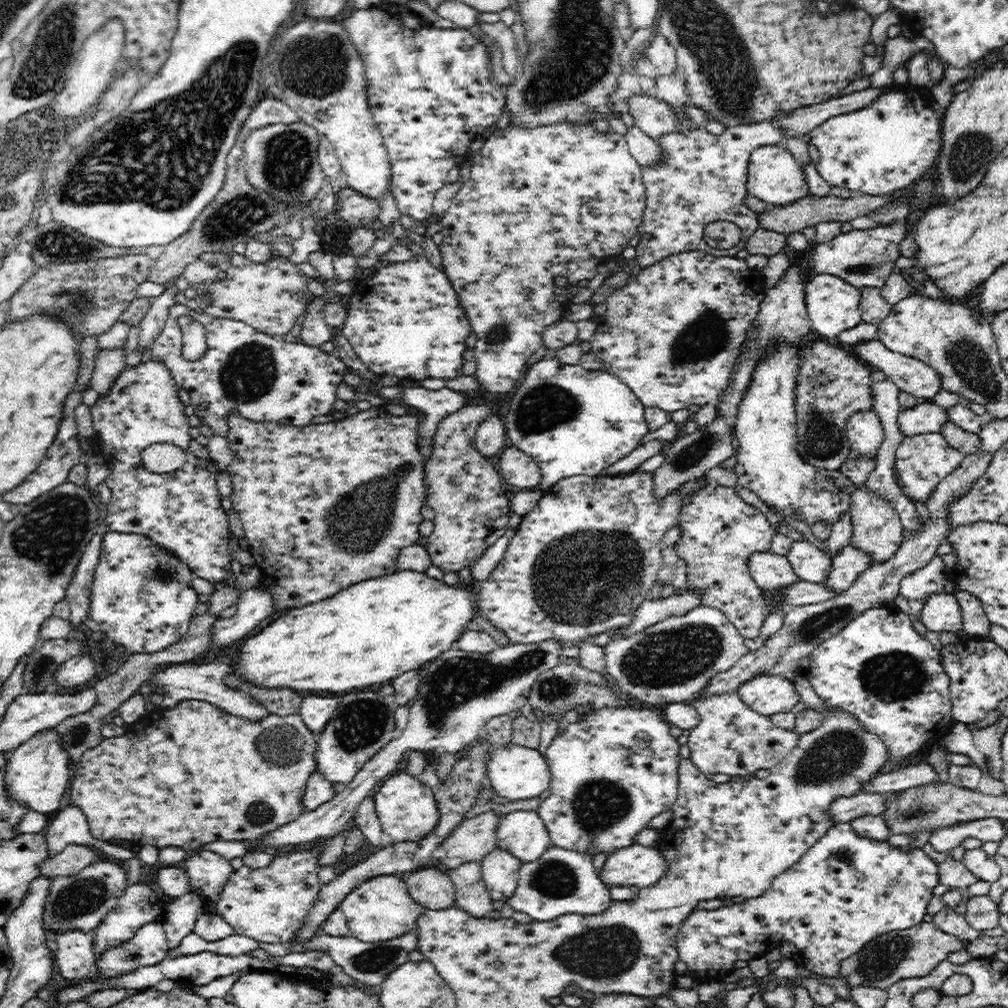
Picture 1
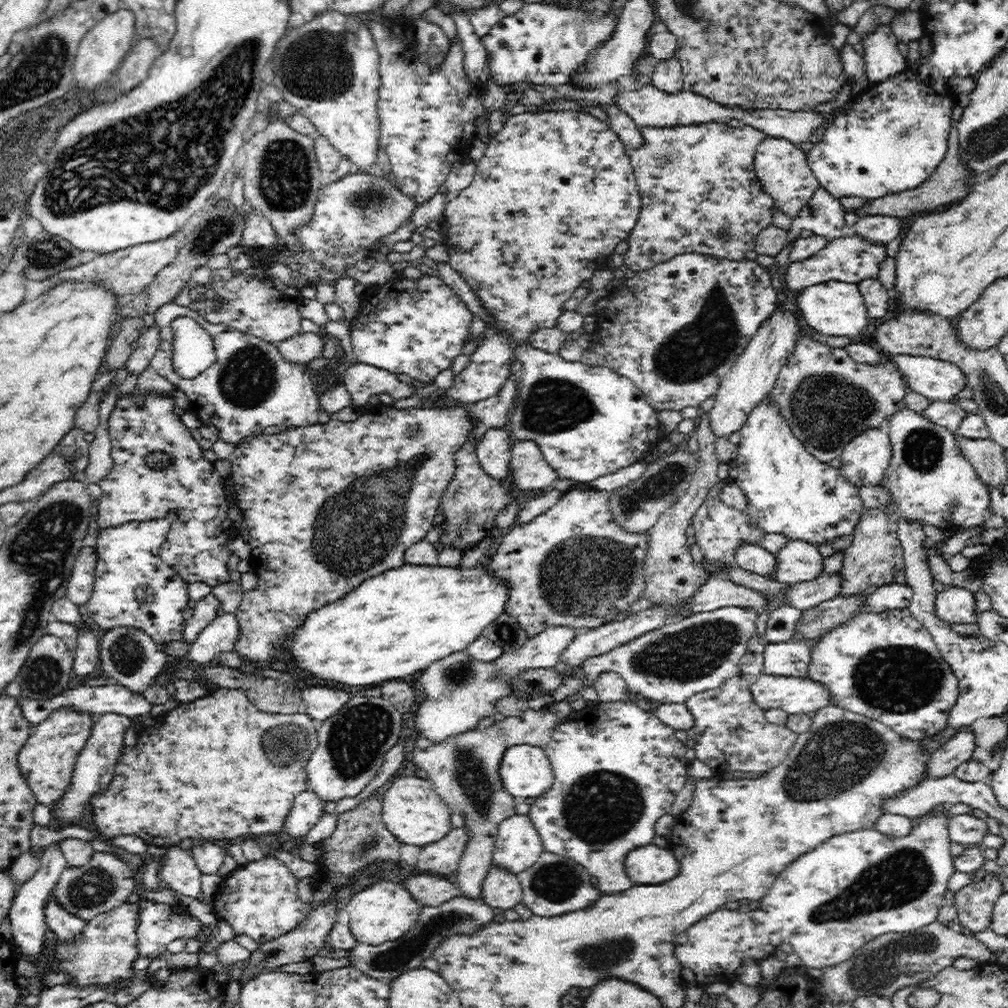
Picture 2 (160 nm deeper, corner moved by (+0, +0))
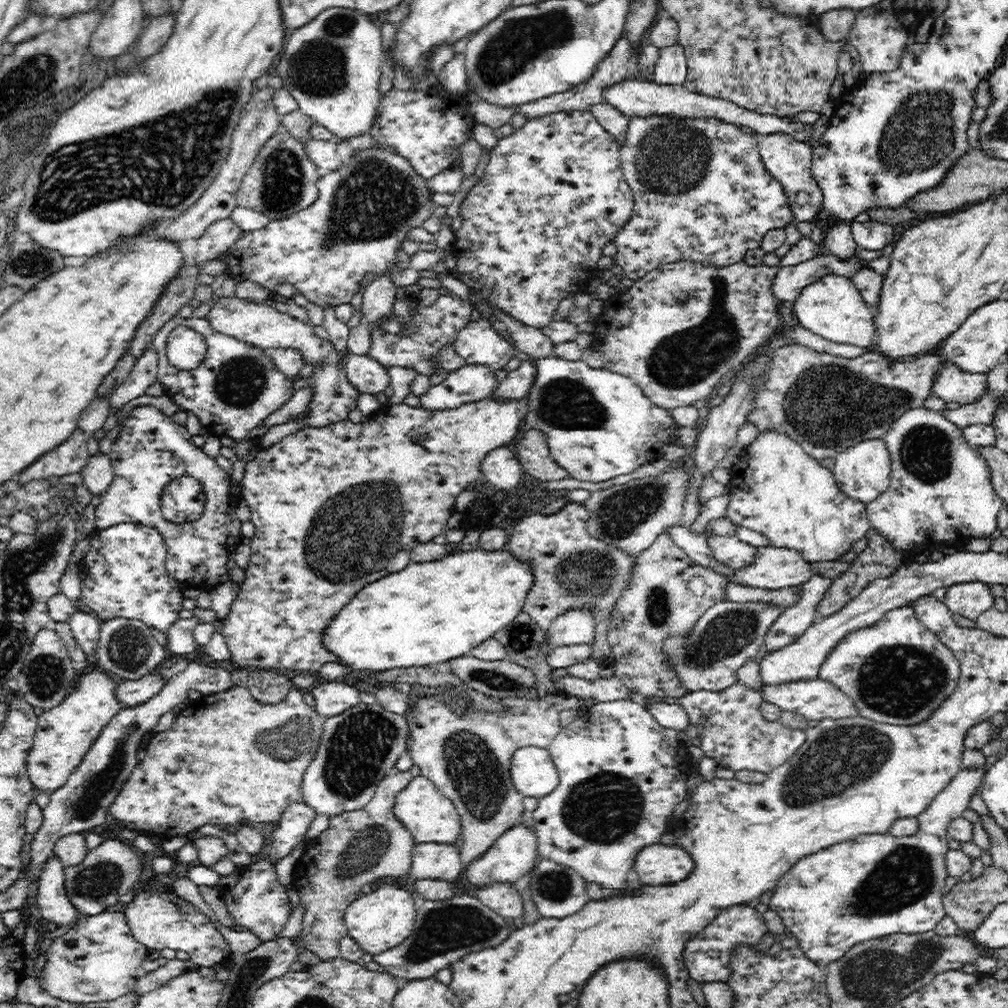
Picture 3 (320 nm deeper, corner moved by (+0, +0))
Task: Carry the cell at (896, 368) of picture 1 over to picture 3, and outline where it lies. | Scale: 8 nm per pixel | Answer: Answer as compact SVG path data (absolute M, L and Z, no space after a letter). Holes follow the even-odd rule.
M941 362L932 380L932 394L944 402L972 404L980 400L986 392L987 374L964 372L951 362Z

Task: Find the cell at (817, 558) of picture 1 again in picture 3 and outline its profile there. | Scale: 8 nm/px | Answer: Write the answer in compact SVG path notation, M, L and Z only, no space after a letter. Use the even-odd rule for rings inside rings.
M760 547L754 564L735 569L727 578L750 588L780 589L801 586L812 576L810 561L798 549Z

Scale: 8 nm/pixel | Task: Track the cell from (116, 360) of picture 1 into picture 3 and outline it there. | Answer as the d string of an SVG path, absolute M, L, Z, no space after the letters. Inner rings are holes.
M98 452L88 458L86 466L81 470L84 486L91 494L104 494L114 478L114 467L109 455Z

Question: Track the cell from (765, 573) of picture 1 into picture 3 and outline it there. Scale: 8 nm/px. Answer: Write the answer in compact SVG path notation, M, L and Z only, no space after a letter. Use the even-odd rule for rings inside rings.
M705 535L714 558L728 568L741 569L754 564L758 554L757 547L738 540L735 535Z

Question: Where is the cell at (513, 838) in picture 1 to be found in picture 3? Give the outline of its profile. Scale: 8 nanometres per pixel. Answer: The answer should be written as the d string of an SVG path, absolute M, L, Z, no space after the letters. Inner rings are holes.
M518 823L513 825L512 828L508 828L478 860L474 860L464 870L467 873L468 882L474 884L478 889L491 885L493 882L514 884L518 878L522 878L524 874L528 874L528 872L533 870L538 856L535 832L528 827L524 827L522 823Z

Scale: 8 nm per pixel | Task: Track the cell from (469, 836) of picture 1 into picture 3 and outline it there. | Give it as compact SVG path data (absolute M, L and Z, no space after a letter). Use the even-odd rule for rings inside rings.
M417 843L411 852L409 875L414 880L440 879L452 883L463 870L454 844Z

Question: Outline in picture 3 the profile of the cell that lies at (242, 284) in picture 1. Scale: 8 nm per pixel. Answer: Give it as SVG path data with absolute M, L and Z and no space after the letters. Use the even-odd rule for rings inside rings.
M216 297L206 320L216 332L227 333L228 336L238 340L247 341L248 344L259 345L265 350L272 348L293 348L300 350L305 364L312 364L314 372L306 379L306 387L311 395L307 404L308 416L300 419L290 417L283 425L271 426L266 433L257 439L258 449L268 448L277 444L284 436L308 427L320 428L348 419L348 414L356 408L356 400L361 395L360 391L352 387L346 377L345 365L340 363L340 353L329 340L323 340L314 333L314 326L308 322L280 314L266 304L248 304L242 298Z

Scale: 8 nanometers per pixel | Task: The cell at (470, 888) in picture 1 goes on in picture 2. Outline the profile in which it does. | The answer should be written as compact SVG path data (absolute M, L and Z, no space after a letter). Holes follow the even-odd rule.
M529 709L520 717L506 717L486 729L468 730L440 742L432 742L422 733L418 734L412 763L426 772L427 780L433 784L435 792L464 818L467 843L455 870L455 883L464 898L481 898L483 880L492 866L500 822L516 814L514 797L502 788L498 771L505 749L516 744L529 744L544 749L561 722L552 712Z

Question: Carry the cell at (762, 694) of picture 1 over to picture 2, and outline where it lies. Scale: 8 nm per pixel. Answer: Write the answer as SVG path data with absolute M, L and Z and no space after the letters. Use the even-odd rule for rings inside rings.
M761 675L750 688L757 707L765 712L774 708L792 714L816 713L828 706L829 696L821 684L805 678Z

